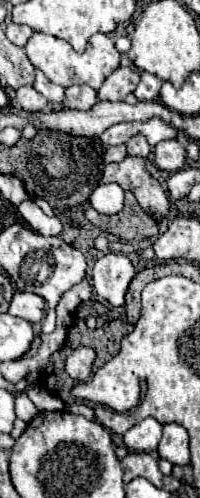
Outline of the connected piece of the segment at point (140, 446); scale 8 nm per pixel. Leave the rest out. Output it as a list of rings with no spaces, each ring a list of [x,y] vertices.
[[[144,418],[124,434],[124,444],[130,452],[152,452],[162,438],[162,424],[154,418]]]

